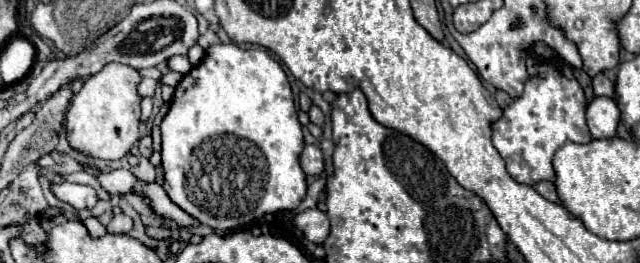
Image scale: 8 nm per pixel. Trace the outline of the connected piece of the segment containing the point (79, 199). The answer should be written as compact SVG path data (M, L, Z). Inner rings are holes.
M51 182L51 192L71 204L75 210L83 210L83 208L93 208L97 204L97 194L91 186L83 186L83 184L69 184L69 182L59 182L59 184L53 184Z

